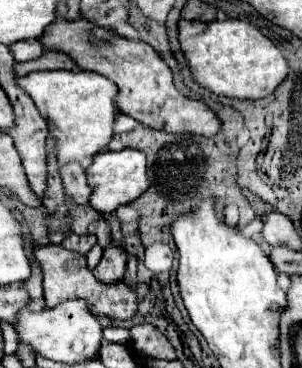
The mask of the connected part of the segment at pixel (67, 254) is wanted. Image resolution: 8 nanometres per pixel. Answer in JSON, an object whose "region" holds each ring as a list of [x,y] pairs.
{"region":[[[52,244],[44,248],[36,248],[34,256],[42,264],[44,272],[44,298],[46,304],[52,308],[64,300],[82,298],[90,306],[90,310],[98,316],[108,316],[112,320],[130,320],[138,310],[138,296],[136,292],[126,286],[122,280],[114,284],[102,284],[94,278],[92,270],[88,270],[86,256],[76,254],[74,250],[66,250],[62,244]]]}

